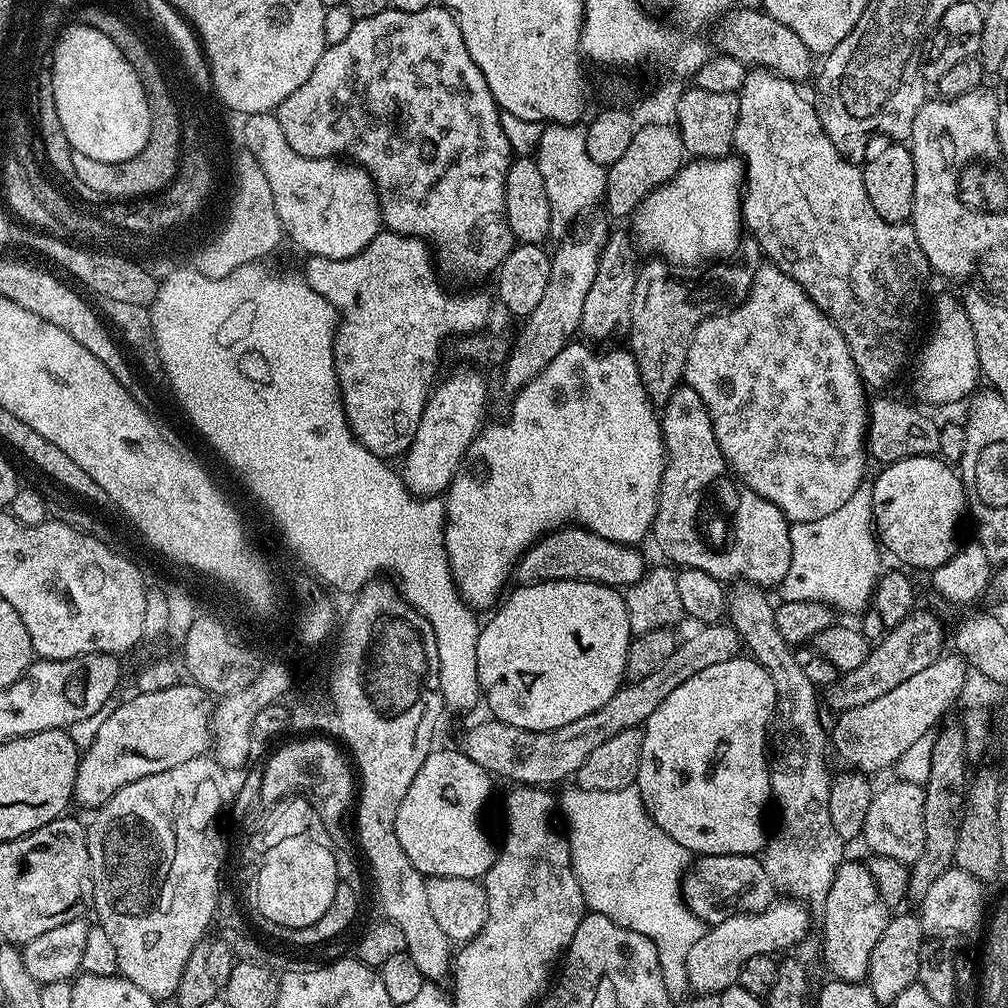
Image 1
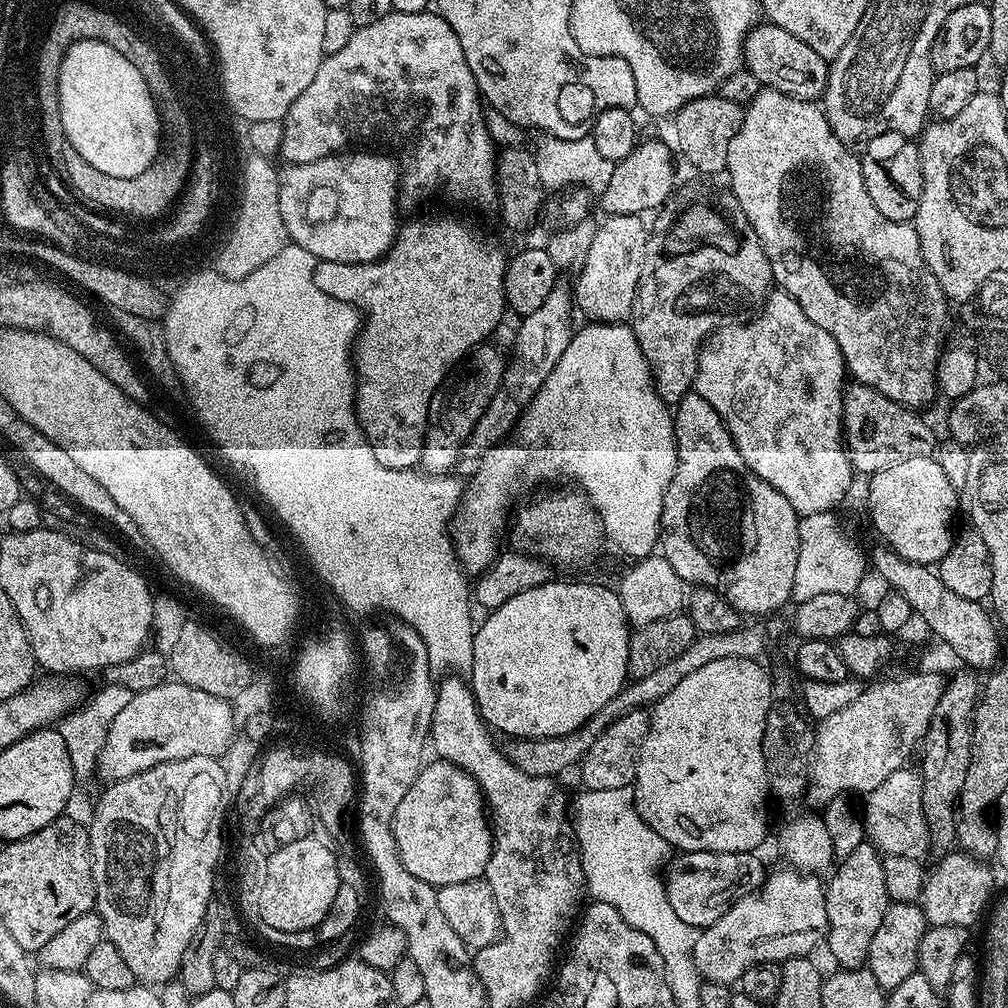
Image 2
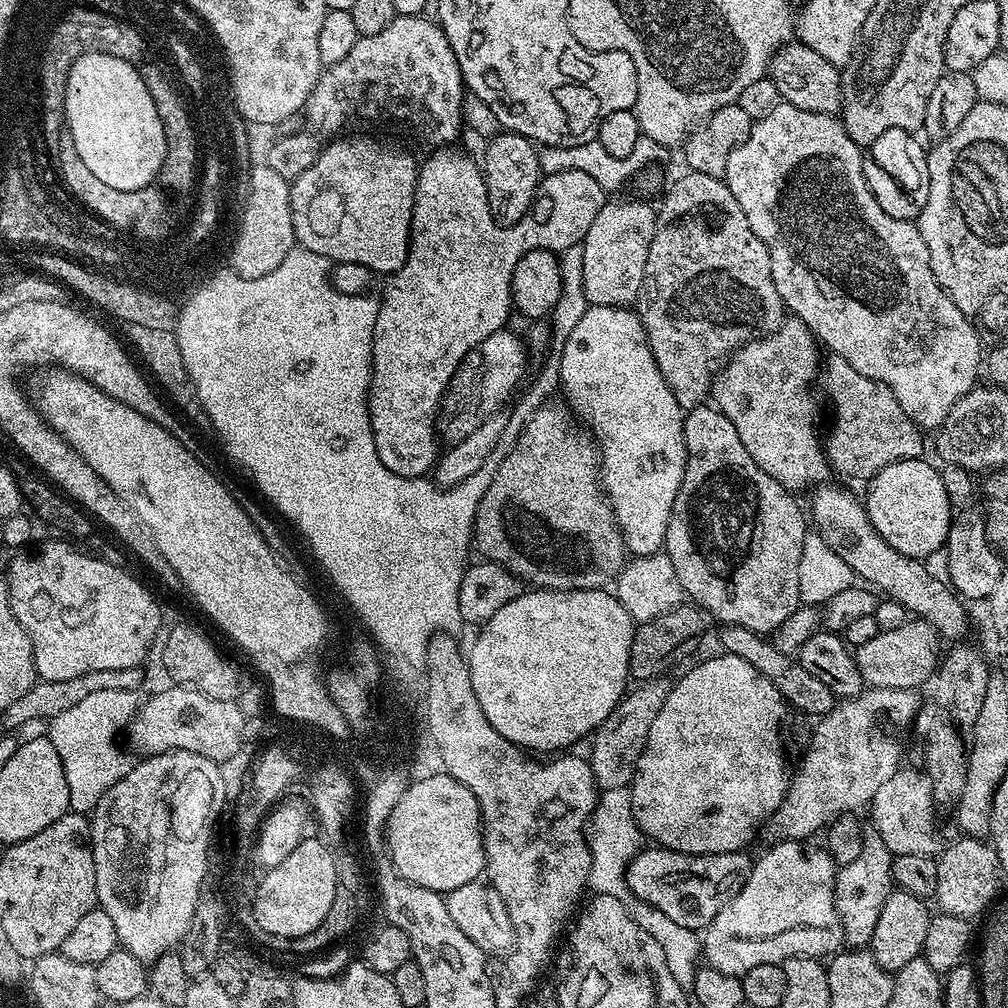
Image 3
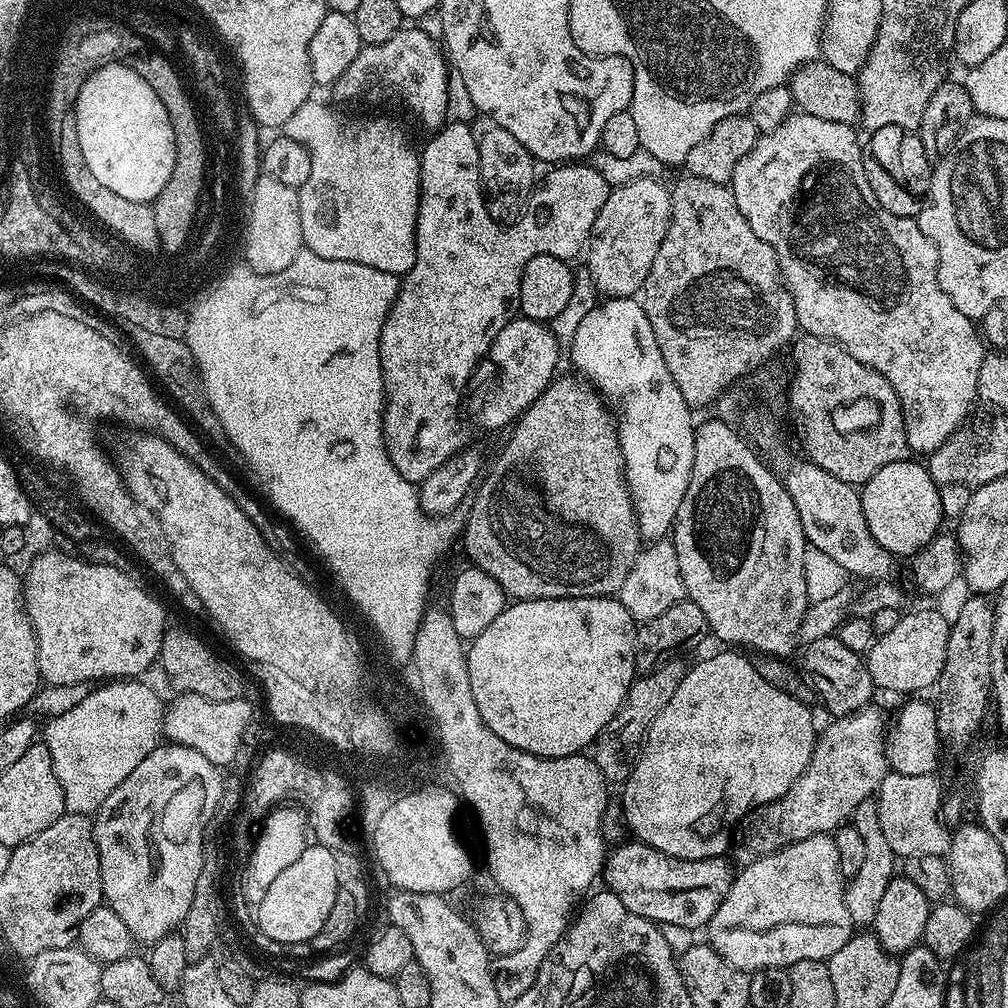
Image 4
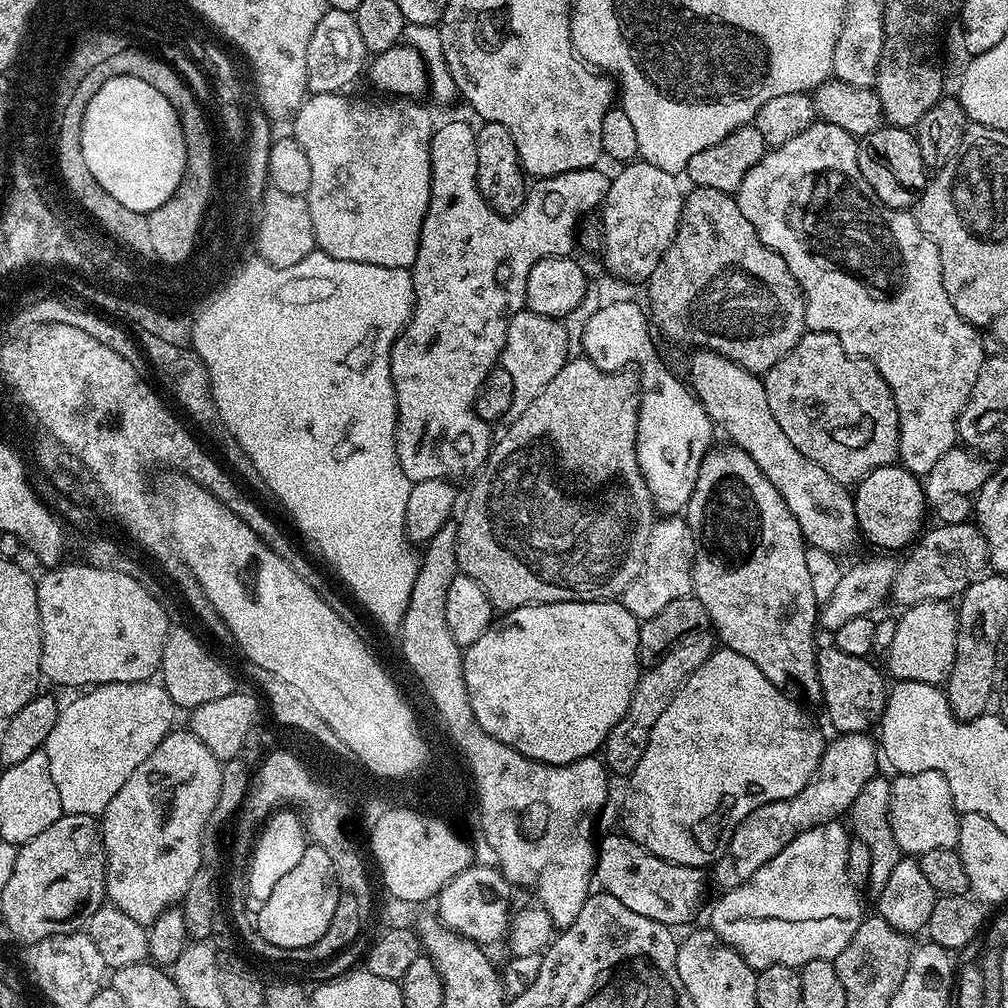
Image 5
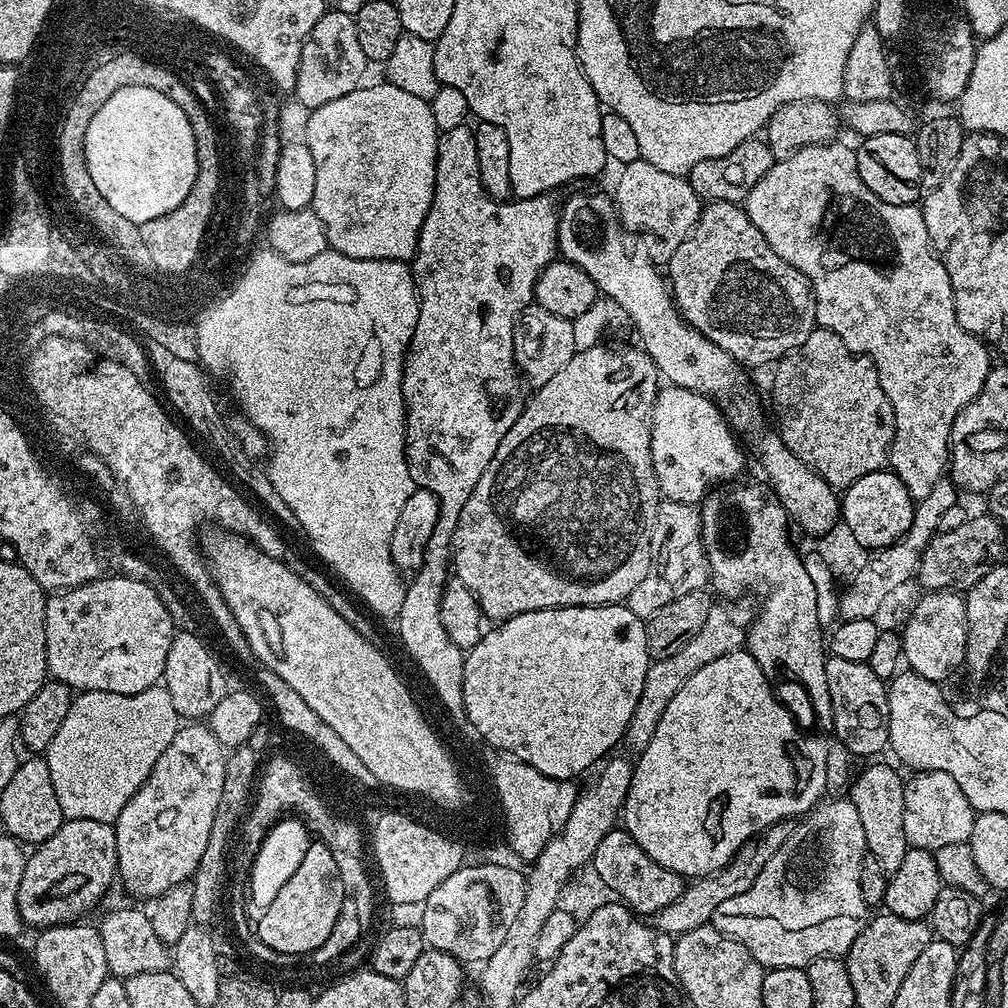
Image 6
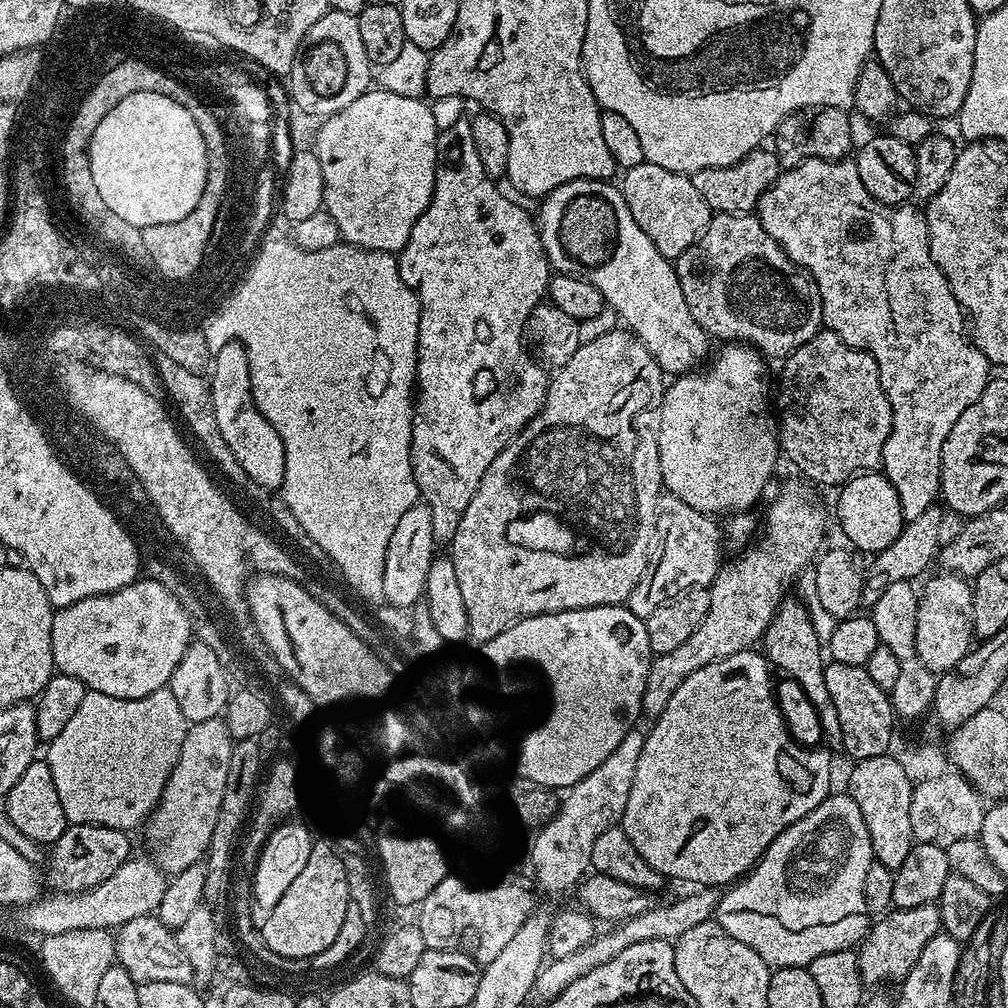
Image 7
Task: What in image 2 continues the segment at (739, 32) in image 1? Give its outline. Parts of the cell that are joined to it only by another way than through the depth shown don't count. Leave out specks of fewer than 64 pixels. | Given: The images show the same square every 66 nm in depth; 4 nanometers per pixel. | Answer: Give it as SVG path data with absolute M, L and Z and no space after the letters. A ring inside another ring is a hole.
M771 22L757 23L748 31L748 37L744 40L744 64L763 87L790 94L790 98L816 102L826 90L829 61L814 54L802 38L794 38L790 30L782 30L782 26Z

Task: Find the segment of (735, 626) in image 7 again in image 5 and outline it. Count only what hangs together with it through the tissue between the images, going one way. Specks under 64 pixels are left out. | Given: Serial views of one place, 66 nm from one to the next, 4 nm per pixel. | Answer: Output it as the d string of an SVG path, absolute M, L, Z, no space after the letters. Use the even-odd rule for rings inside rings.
M708 634L699 636L696 640L670 650L670 654L666 654L656 664L645 667L641 671L640 680L634 690L634 698L630 698L630 706L626 714L622 722L618 722L614 730L610 730L602 749L602 759L608 765L609 773L613 777L631 776L634 766L642 762L642 754L646 754L646 746L650 742L650 730L654 730L654 722L658 722L662 710L666 710L666 706L674 702L674 694L682 690L690 674L694 674L694 670L698 670L698 666L702 666L702 662L706 662L712 656L714 645L711 639L713 640L713 637Z

